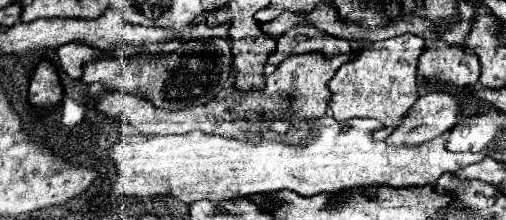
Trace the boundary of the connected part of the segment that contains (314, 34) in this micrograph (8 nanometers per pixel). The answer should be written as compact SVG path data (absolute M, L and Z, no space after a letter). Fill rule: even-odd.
M296 24L276 40L276 50L272 52L270 64L278 66L292 54L318 52L318 50L326 52L328 56L334 56L334 54L348 54L352 48L348 46L348 40L334 38L318 30L314 24Z

